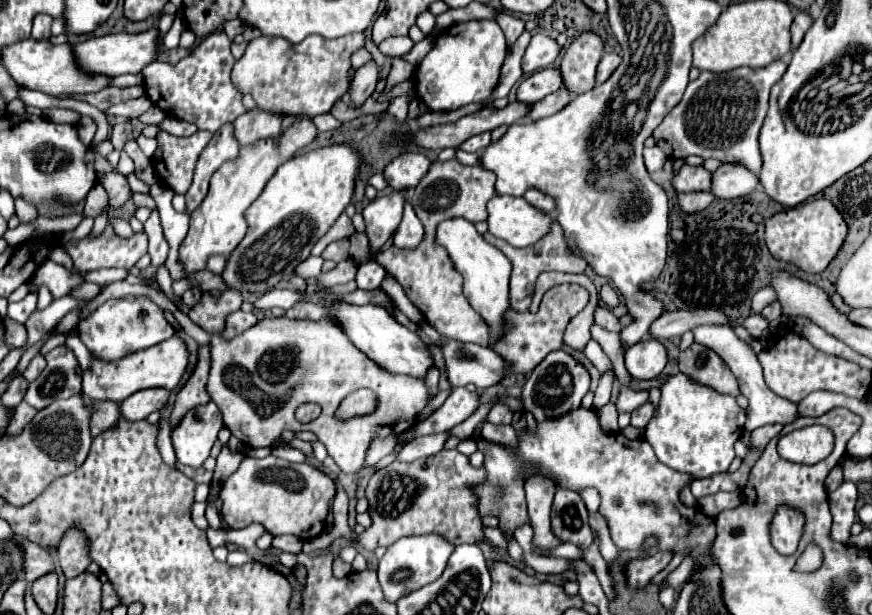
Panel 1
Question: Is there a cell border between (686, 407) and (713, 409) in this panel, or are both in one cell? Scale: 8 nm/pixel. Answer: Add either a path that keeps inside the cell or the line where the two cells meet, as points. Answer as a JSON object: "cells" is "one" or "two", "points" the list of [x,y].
{"cells":"one","points":[[699,411]]}

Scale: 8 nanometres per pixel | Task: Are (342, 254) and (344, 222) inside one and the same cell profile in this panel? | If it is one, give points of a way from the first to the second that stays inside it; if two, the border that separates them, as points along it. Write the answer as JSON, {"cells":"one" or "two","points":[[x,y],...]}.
{"cells":"two","points":[[321,256],[322,252],[324,252],[324,250],[330,244],[332,244],[332,242],[337,242],[343,239],[350,239]]}

